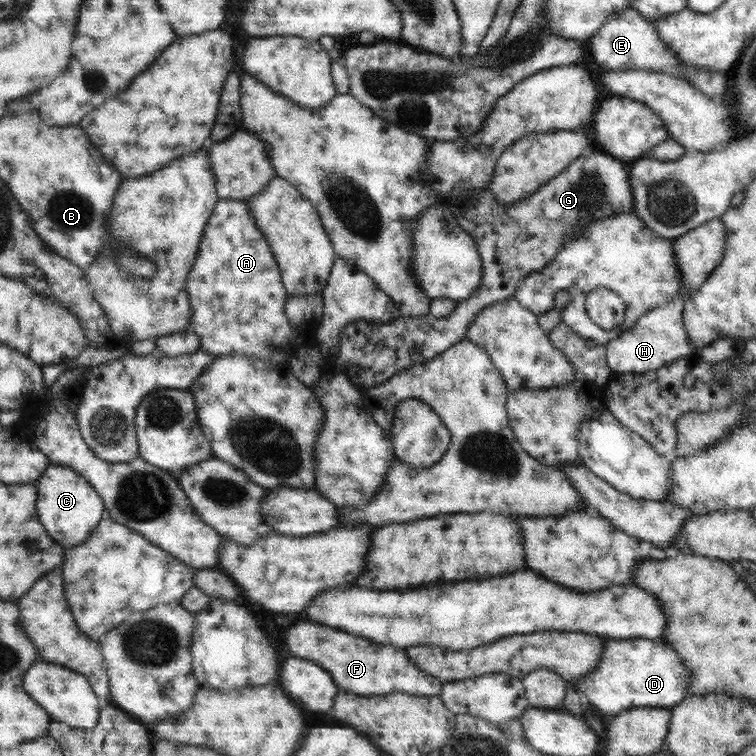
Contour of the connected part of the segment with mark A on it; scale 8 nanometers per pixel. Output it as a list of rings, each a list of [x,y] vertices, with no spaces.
[[[218,199],[206,223],[197,257],[187,276],[191,317],[189,329],[200,339],[201,348],[212,356],[244,354],[287,365],[296,351],[293,328],[284,307],[289,294],[284,288],[276,260],[270,252],[265,236],[256,226],[246,202]]]

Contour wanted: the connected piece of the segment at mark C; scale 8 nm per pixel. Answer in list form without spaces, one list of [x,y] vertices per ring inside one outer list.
[[[50,463],[42,475],[36,480],[37,485],[37,515],[45,531],[56,541],[64,551],[67,548],[79,545],[84,542],[91,532],[95,530],[96,525],[102,520],[102,512],[105,510],[103,500],[96,492],[96,489],[83,477],[77,474],[75,470],[64,465]]]

